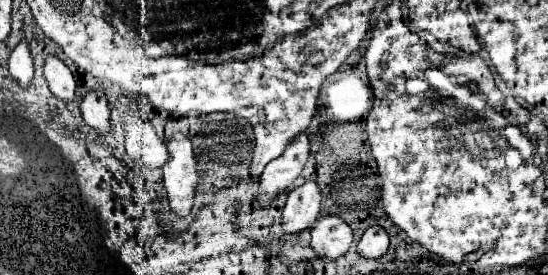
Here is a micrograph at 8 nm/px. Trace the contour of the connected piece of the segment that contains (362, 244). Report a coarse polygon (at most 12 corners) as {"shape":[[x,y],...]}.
{"shape":[[379,224],[369,226],[359,240],[365,258],[381,258],[389,236]]}

